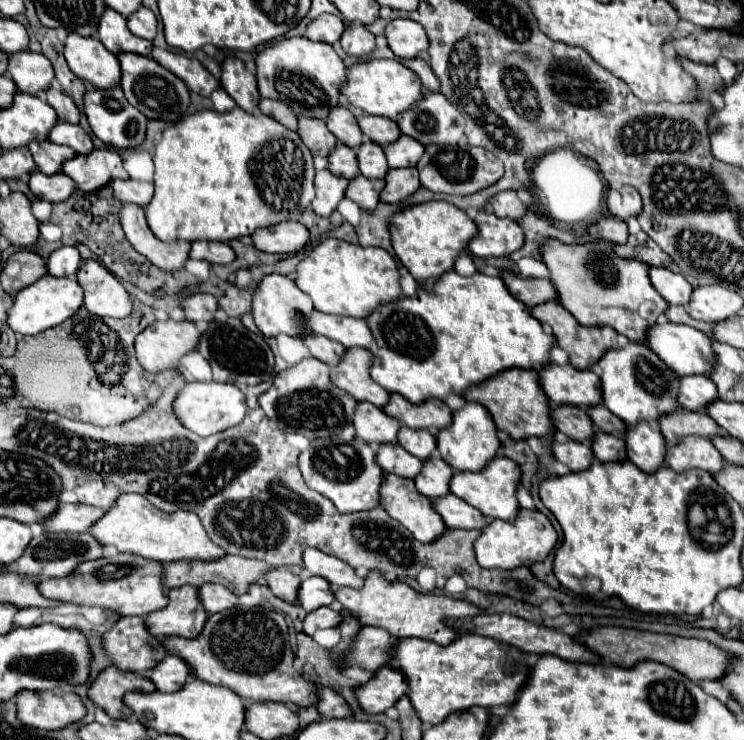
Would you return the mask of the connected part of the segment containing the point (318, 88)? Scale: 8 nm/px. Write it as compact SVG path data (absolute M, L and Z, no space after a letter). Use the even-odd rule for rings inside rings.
M304 36L294 38L282 38L278 44L272 44L258 52L256 56L256 80L258 80L258 92L264 98L274 98L290 106L296 116L310 116L310 118L326 118L332 104L338 104L340 86L346 82L346 66L342 58L334 52L330 44L324 42L312 42Z

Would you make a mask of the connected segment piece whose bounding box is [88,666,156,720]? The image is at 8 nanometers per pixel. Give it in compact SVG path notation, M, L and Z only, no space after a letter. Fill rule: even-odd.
M116 666L106 668L96 682L90 686L90 698L96 706L104 708L110 718L128 720L132 718L132 710L124 704L126 692L154 692L156 686L144 674L130 674L126 670L118 670Z

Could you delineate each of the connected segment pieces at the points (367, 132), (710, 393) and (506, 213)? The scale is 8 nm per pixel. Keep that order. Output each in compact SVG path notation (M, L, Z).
M362 116L362 118L358 118L358 126L366 138L370 138L372 142L376 142L380 146L390 144L390 142L398 140L398 136L400 136L396 122L390 118L382 118L382 116Z
M680 376L678 382L678 402L682 402L686 410L700 410L718 398L716 386L708 376Z
M504 190L504 192L494 194L494 198L490 198L488 206L500 218L520 220L526 214L526 206L520 202L520 198L516 196L514 190Z

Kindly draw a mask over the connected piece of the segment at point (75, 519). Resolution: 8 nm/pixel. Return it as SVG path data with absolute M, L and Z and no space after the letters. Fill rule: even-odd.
M60 504L56 514L44 520L44 528L52 532L88 532L104 510L86 504Z

